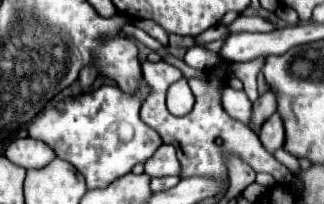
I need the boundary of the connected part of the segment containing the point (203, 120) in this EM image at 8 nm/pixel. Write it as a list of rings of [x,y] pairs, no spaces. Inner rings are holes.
[[[143,60],[141,62],[141,70],[143,70],[143,78],[147,80],[147,84],[151,86],[151,94],[149,98],[143,102],[141,106],[141,120],[151,126],[161,138],[163,144],[171,144],[177,150],[177,158],[181,162],[181,178],[189,178],[189,176],[205,176],[205,178],[217,178],[217,180],[227,180],[227,158],[229,156],[237,156],[243,162],[247,162],[251,168],[265,168],[267,174],[273,174],[275,180],[281,184],[291,184],[293,182],[293,174],[287,170],[287,166],[283,166],[281,162],[277,162],[273,158],[273,154],[269,154],[265,150],[265,146],[259,142],[259,136],[245,124],[233,120],[221,106],[221,96],[219,90],[223,86],[227,86],[227,72],[217,72],[217,70],[209,70],[205,80],[199,78],[189,78],[189,86],[195,94],[195,106],[193,110],[183,116],[183,118],[175,118],[167,106],[165,106],[165,94],[167,88],[181,80],[183,74],[181,70],[177,70],[175,66],[167,64],[167,62],[149,62]],[[223,138],[225,146],[217,146],[215,140]]]

